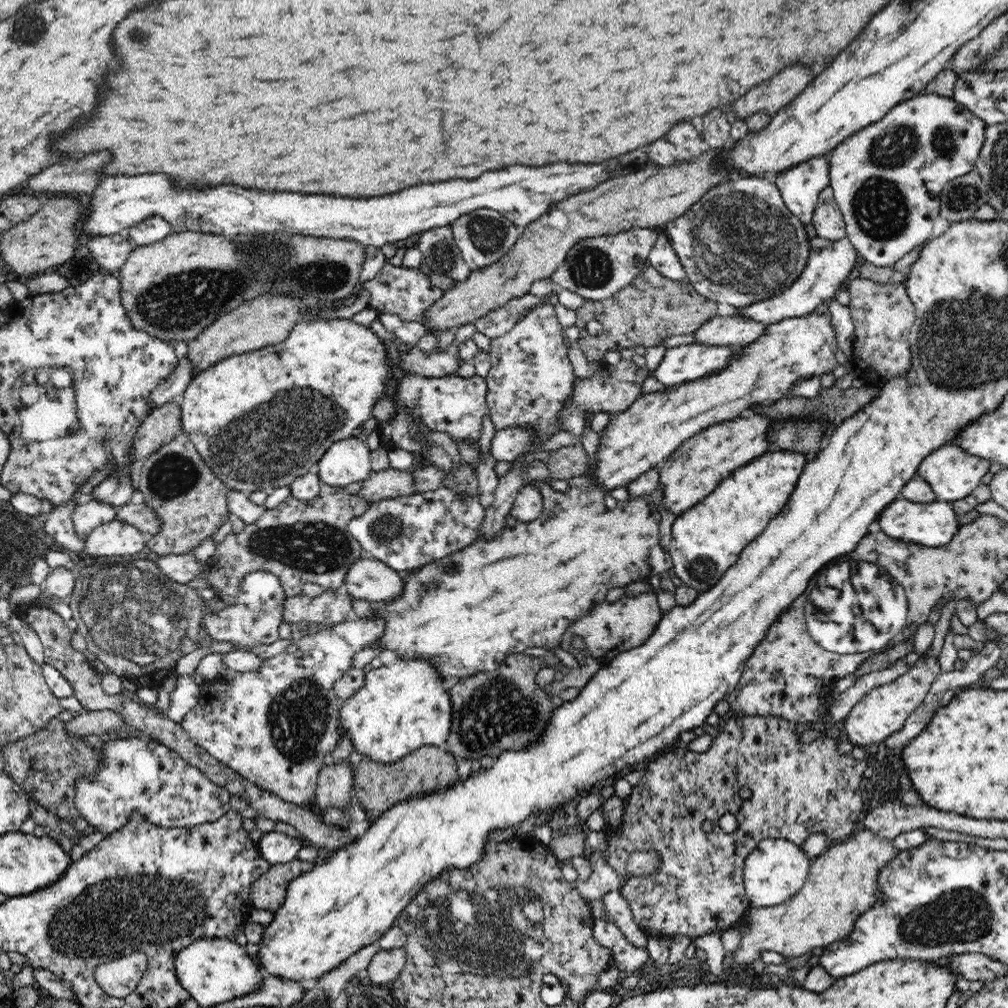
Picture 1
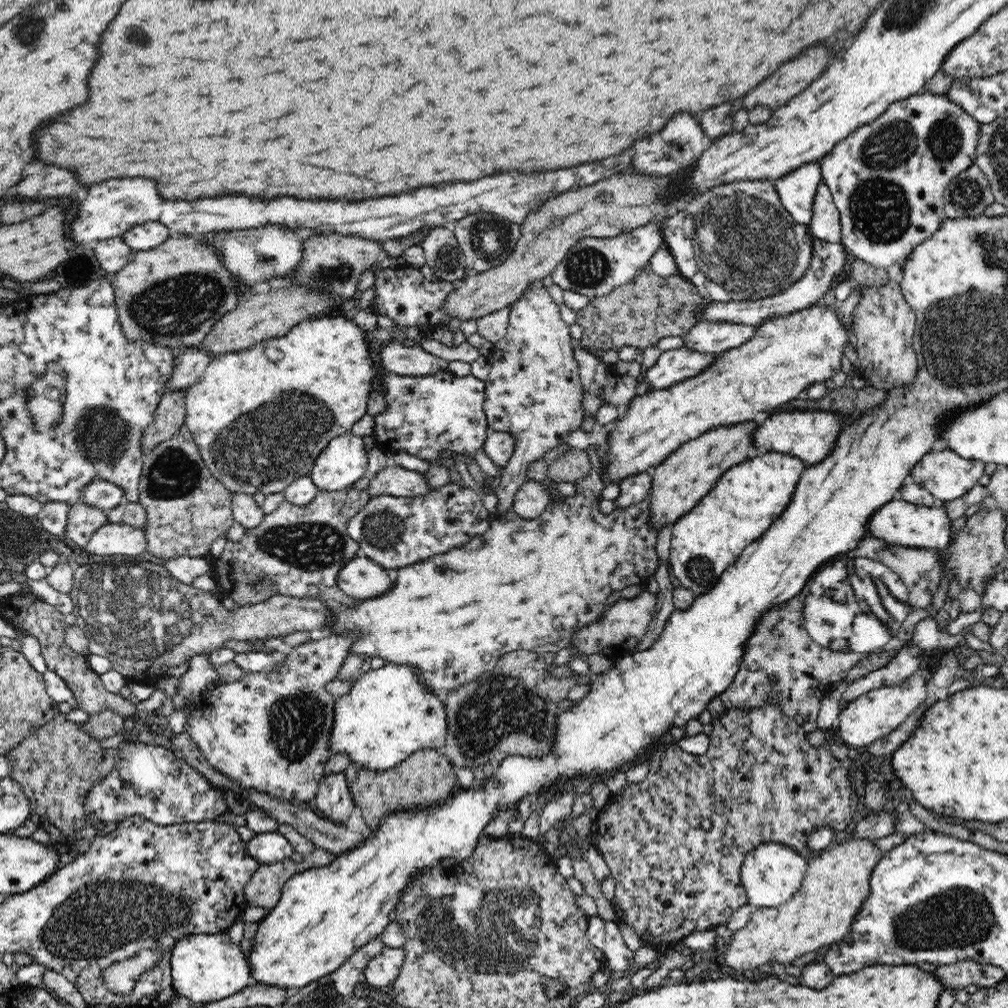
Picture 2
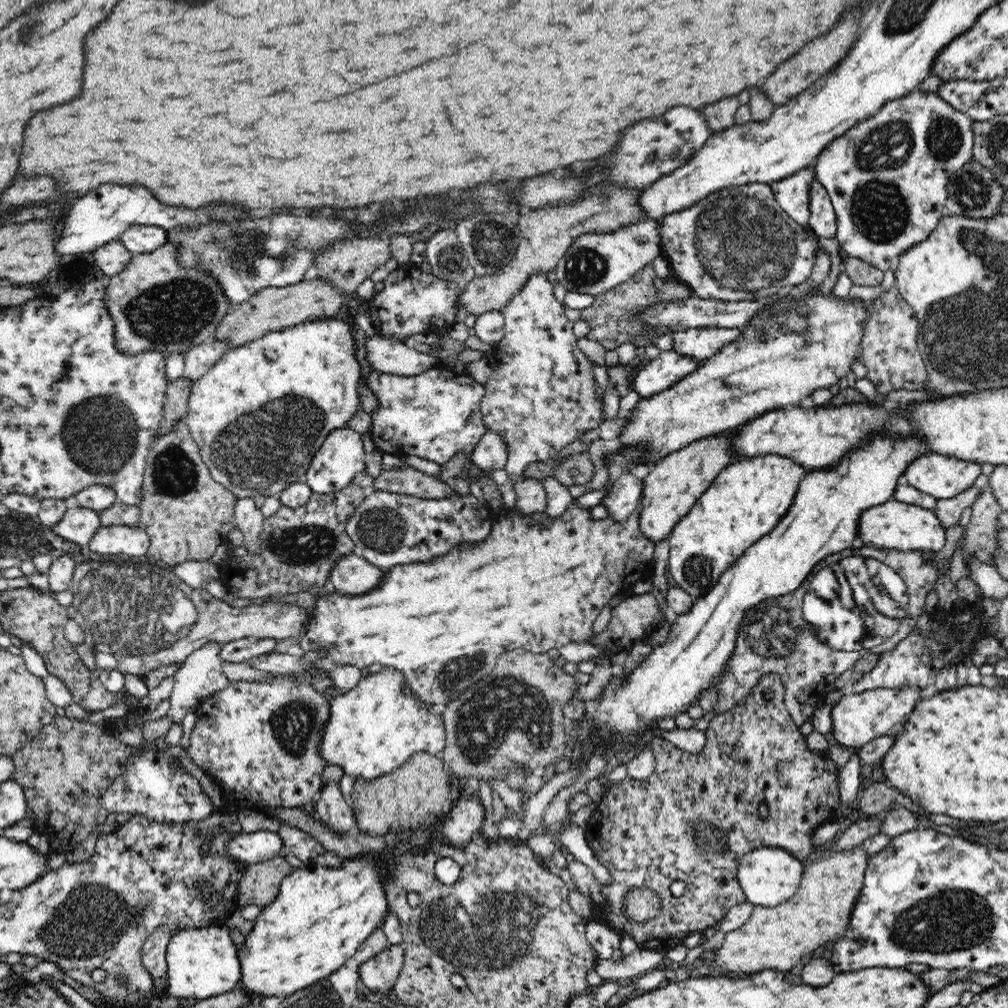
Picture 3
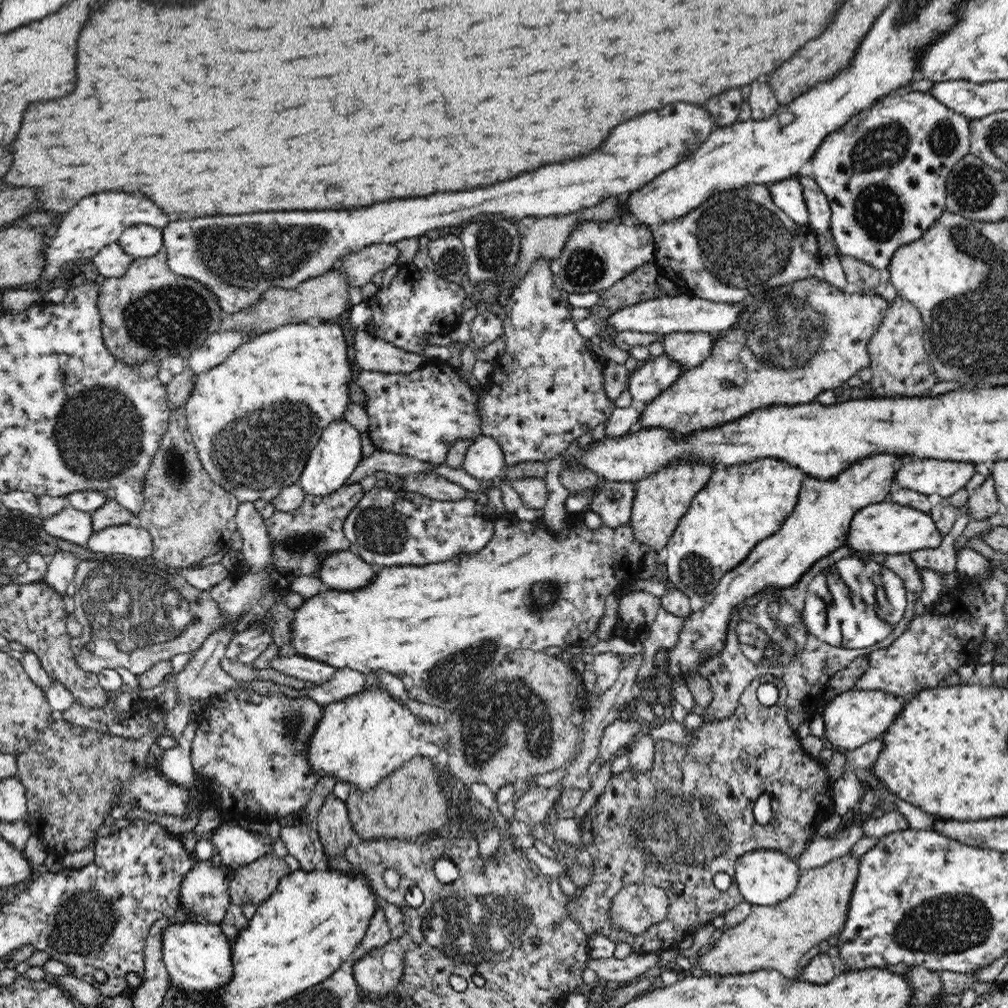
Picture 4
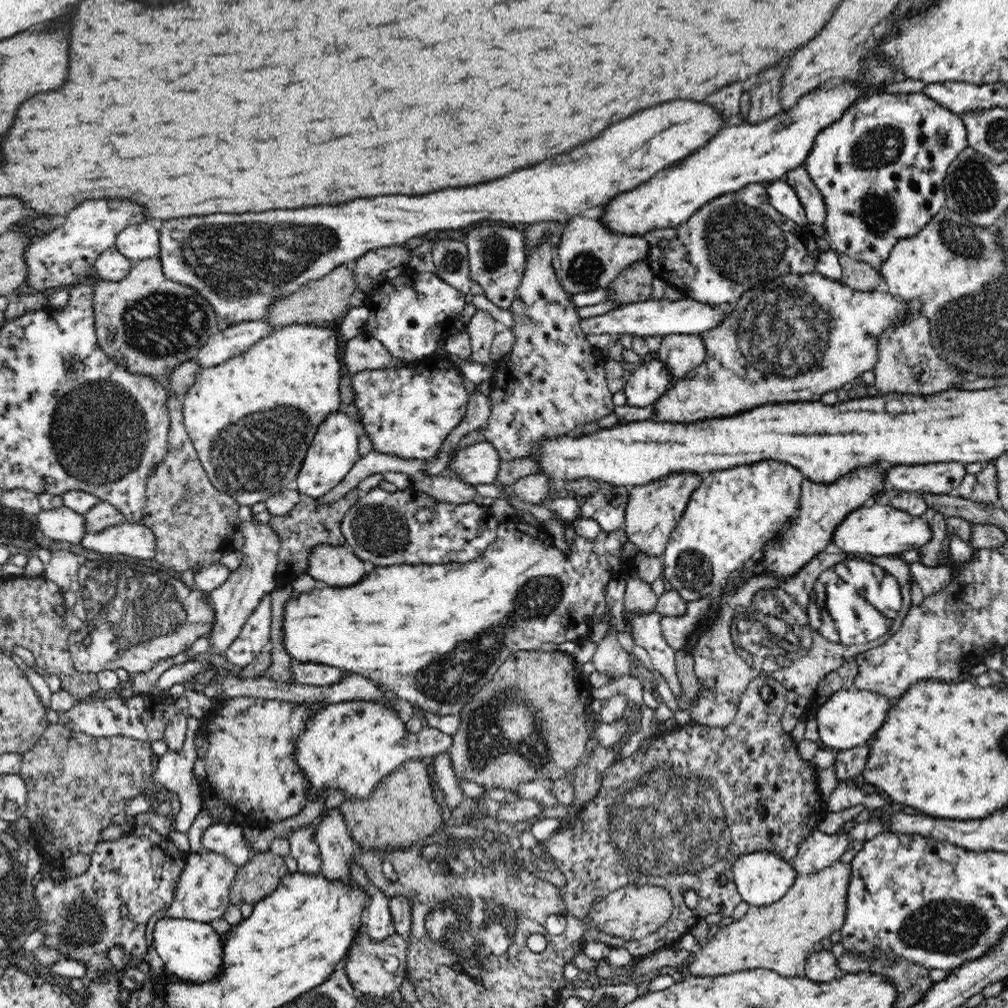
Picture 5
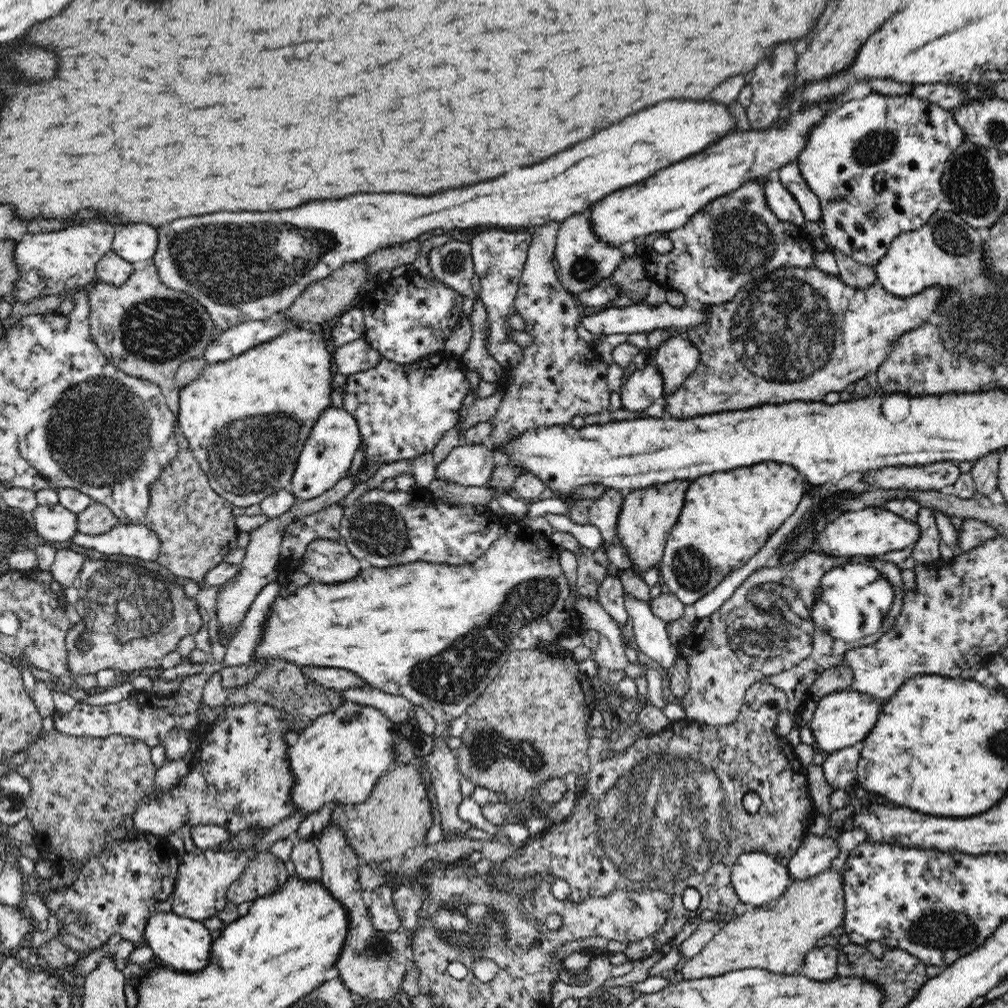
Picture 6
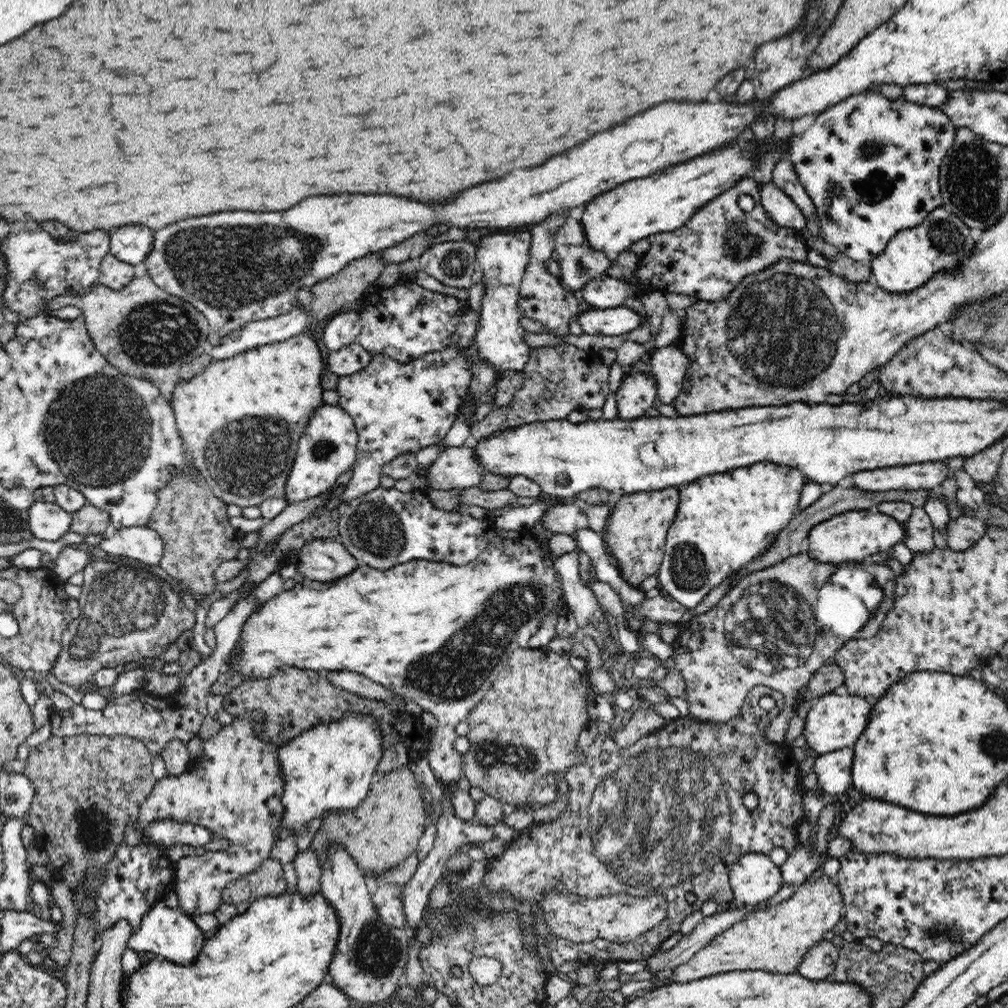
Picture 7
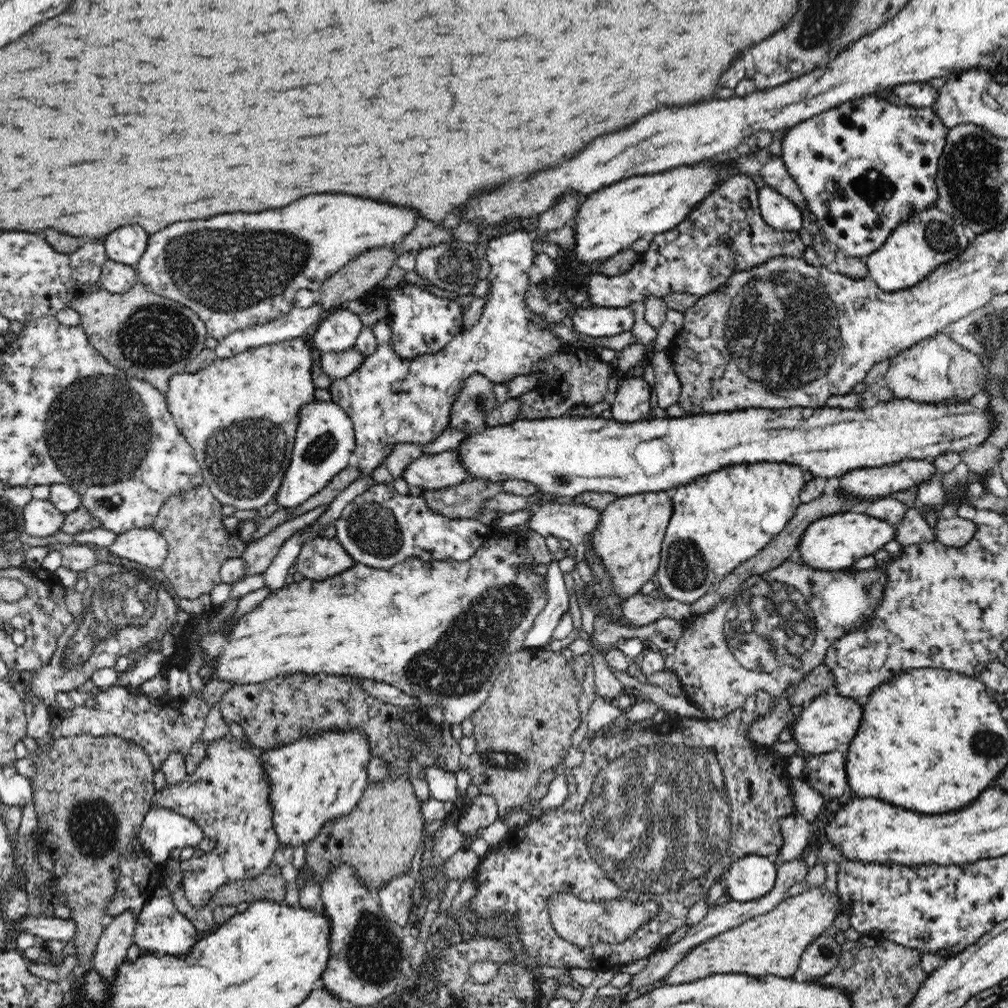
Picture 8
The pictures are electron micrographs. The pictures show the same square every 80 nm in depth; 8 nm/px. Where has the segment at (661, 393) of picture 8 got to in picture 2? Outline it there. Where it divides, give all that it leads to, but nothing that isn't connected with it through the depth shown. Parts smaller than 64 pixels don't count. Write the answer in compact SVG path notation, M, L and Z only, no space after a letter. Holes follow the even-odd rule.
M699 322L680 337L683 339L682 346L692 351L718 355L744 344L754 332L756 332L754 327L742 324Z

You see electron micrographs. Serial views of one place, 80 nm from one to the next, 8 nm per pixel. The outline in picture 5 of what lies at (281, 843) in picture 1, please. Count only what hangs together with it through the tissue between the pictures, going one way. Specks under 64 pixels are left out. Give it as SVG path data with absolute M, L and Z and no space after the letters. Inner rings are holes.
M213 822L202 831L200 842L206 850L223 854L240 867L256 854L248 850L242 826Z

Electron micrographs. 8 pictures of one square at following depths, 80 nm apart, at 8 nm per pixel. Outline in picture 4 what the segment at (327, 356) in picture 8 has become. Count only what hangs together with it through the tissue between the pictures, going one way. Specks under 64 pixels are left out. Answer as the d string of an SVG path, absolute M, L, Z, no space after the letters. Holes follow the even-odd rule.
M366 331L356 332L353 336L353 348L354 360L351 362L357 372L414 372L422 368L427 359L425 355L404 352Z

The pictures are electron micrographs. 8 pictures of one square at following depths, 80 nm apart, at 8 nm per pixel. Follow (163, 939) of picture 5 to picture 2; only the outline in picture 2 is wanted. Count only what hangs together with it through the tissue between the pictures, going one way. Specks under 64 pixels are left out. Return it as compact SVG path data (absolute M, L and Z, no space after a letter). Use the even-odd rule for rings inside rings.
M226 931L196 934L178 940L170 950L172 987L176 994L188 998L196 1006L222 1000L252 985L248 961L239 944L232 942Z

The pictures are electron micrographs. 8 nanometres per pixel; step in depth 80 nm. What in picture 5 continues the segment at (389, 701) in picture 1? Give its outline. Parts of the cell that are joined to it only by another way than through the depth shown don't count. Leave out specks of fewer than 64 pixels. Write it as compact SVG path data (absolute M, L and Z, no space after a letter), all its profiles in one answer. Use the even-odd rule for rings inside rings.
M356 701L332 704L316 713L309 720L305 732L294 746L294 753L296 753L296 763L300 771L306 775L310 783L307 793L309 802L318 802L324 796L328 798L333 791L342 791L346 799L364 800L372 794L384 776L394 772L404 761L420 760L423 756L436 756L444 750L448 751L453 743L452 737L436 728L428 727L420 730L418 734L408 734L405 730L405 723L402 722L398 713L394 715L382 704Z

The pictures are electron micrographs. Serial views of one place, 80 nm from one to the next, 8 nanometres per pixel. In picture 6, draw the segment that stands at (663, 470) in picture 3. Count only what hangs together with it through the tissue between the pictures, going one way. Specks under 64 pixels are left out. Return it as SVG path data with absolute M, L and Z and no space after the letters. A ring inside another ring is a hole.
M681 480L624 494L624 502L616 522L618 537L616 544L619 543L624 548L624 553L631 562L630 570L634 575L642 577L648 569L660 567L668 535L680 516L688 486L690 481Z

